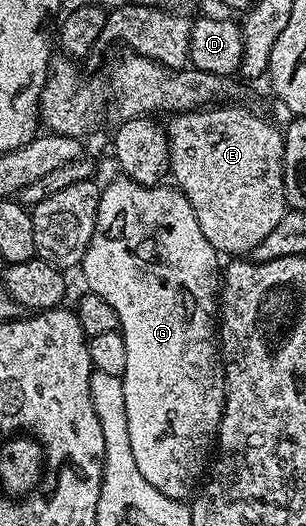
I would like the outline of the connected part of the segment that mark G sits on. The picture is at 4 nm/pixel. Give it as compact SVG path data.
M118 176L115 182L104 186L102 198L98 201L98 219L94 232L90 247L82 257L80 273L86 277L85 289L89 293L100 296L100 300L108 300L108 304L116 308L124 348L128 348L128 368L124 368L121 379L124 384L124 412L128 412L128 444L132 444L132 456L136 459L136 468L140 468L140 476L144 476L144 480L148 480L148 484L152 484L152 488L156 488L164 496L179 500L189 499L195 493L203 477L204 467L211 457L218 425L222 419L222 409L226 403L226 377L220 361L220 346L216 341L216 311L220 306L219 251L214 250L212 244L208 244L208 240L204 240L204 232L200 232L196 212L192 212L192 204L188 204L181 190L170 184L142 186L125 176Z

